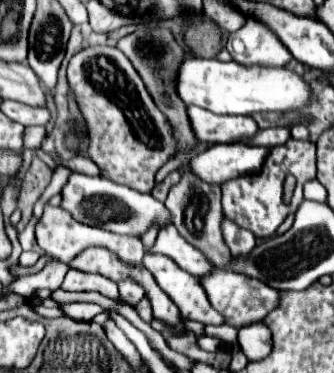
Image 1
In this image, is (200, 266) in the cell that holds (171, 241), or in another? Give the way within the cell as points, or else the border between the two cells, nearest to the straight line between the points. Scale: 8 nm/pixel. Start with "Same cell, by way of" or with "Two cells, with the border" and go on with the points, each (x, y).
Same cell, by way of (197, 266)

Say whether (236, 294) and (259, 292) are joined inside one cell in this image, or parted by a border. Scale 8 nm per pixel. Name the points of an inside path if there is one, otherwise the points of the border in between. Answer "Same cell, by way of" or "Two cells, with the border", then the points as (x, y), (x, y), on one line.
Same cell, by way of (248, 296)

